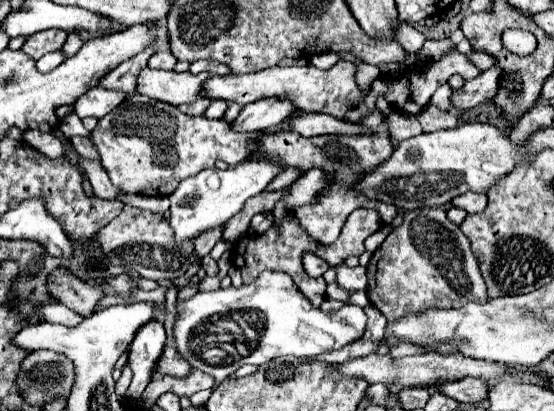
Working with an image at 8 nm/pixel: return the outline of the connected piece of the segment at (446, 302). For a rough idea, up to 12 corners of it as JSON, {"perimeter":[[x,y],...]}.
{"perimeter":[[440,208],[404,218],[368,264],[390,324],[488,300],[468,238]]}

